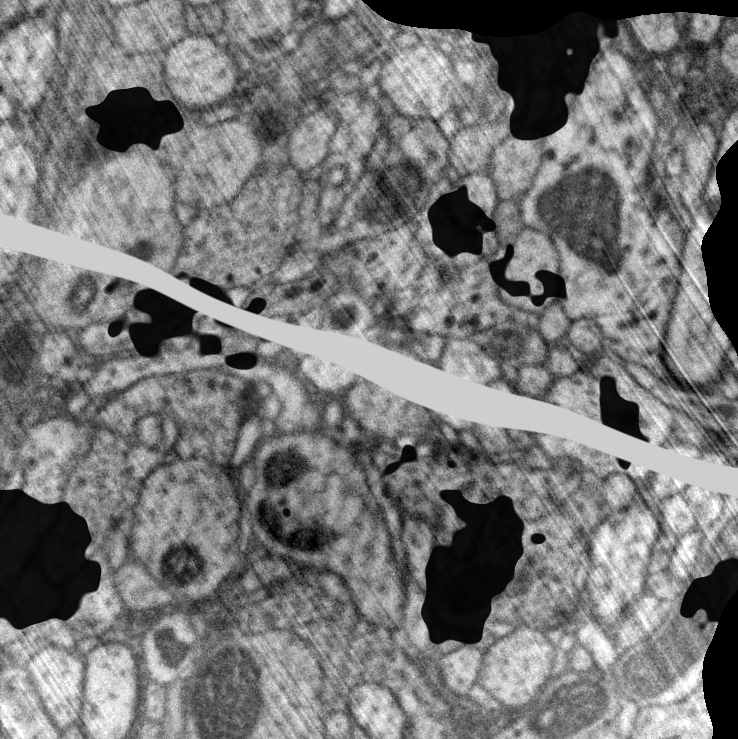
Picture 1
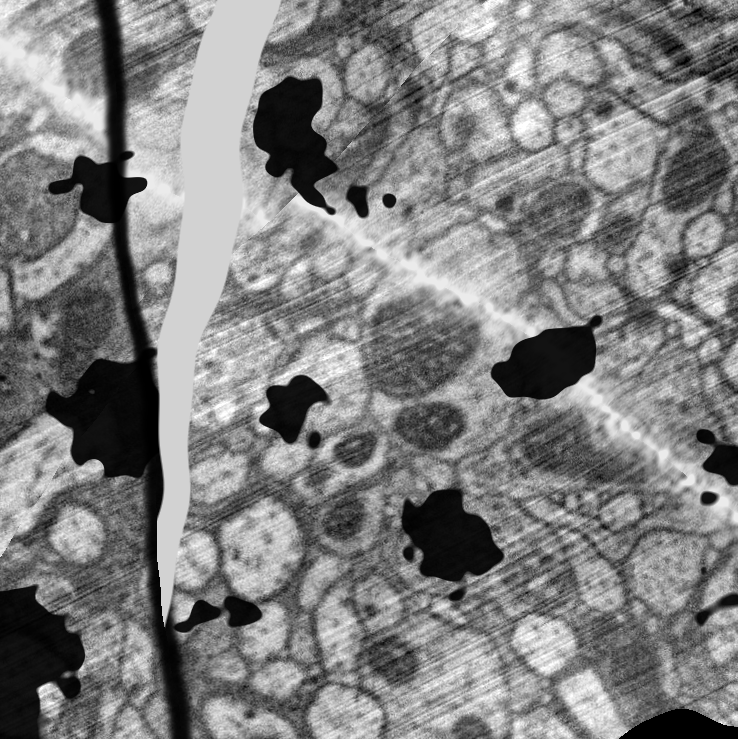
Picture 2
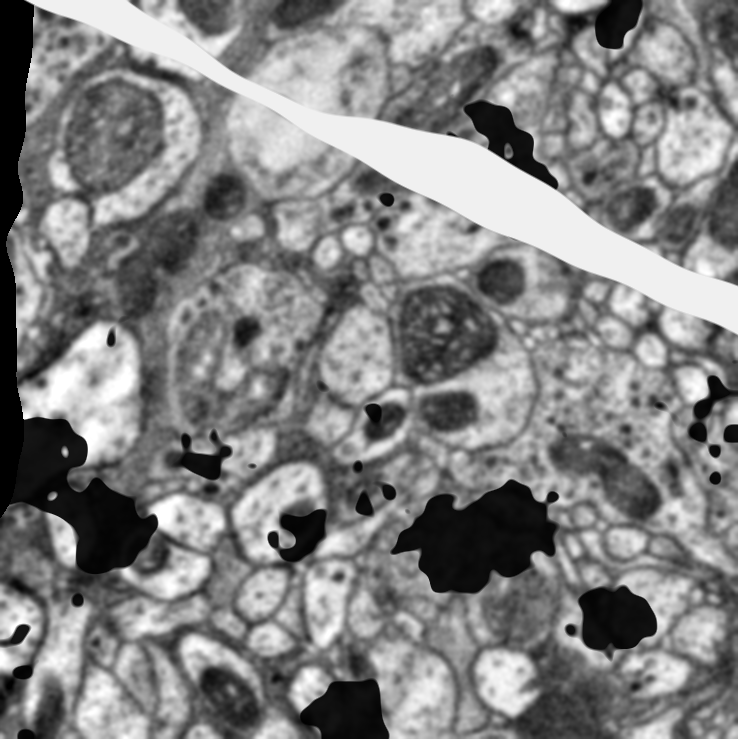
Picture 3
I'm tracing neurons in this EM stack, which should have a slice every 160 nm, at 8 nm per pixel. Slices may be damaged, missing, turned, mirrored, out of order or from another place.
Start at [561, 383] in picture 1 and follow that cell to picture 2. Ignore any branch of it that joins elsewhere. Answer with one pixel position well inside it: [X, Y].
[734, 289]

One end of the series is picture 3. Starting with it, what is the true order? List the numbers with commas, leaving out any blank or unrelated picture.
3, 2, 1

